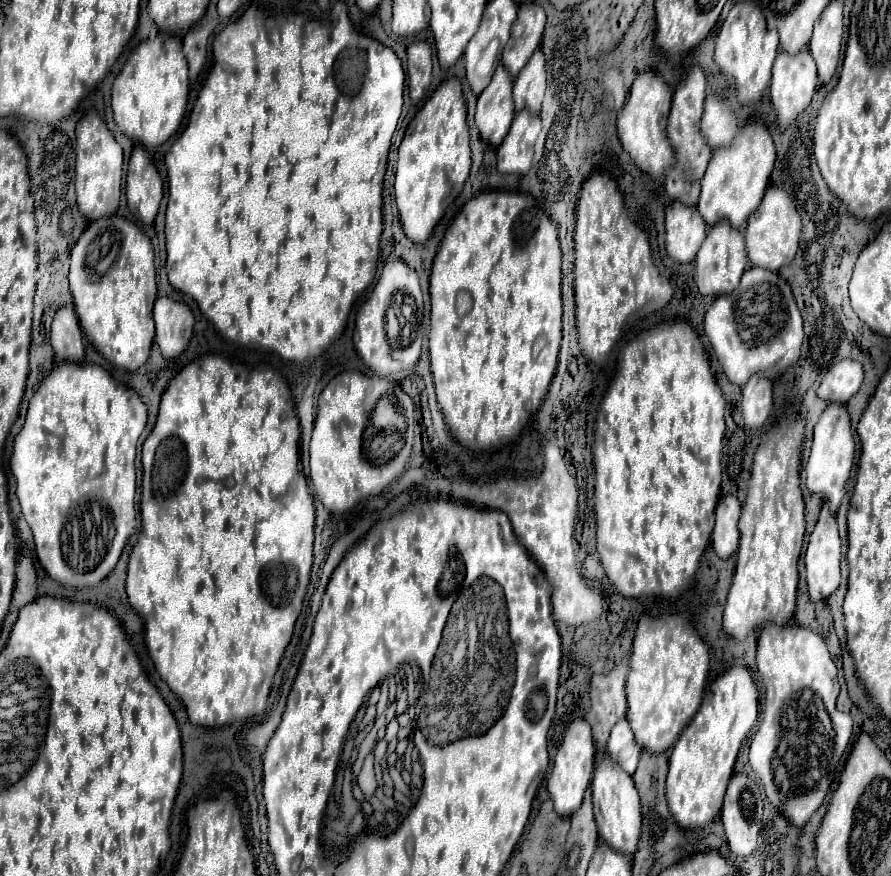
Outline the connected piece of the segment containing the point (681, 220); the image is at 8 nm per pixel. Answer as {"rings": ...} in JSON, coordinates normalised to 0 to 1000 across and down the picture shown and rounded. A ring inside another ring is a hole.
{"rings":[[[756,229],[747,236],[747,287],[759,300],[777,300],[783,284],[792,271],[792,255],[786,250],[781,236],[768,236],[763,229]]]}

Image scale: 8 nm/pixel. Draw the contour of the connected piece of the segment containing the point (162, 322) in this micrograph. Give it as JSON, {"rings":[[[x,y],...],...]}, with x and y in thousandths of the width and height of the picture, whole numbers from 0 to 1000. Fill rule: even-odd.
{"rings":[[[177,339],[173,348],[175,392],[186,410],[200,408],[213,392],[218,376],[215,355],[191,339]]]}

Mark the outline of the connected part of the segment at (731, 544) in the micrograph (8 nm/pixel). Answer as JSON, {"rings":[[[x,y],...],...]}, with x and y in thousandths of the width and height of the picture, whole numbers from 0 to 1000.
{"rings":[[[824,565],[810,567],[804,579],[804,602],[799,608],[799,624],[808,638],[819,638],[828,627],[828,590],[828,570]]]}

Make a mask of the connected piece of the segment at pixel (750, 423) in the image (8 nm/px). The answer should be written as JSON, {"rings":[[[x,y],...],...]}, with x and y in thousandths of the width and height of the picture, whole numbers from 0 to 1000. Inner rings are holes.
{"rings":[[[846,428],[835,442],[833,442],[833,458],[831,467],[835,474],[835,483],[840,490],[855,490],[855,485],[862,481],[866,467],[869,467],[869,451],[866,451],[866,435]]]}

